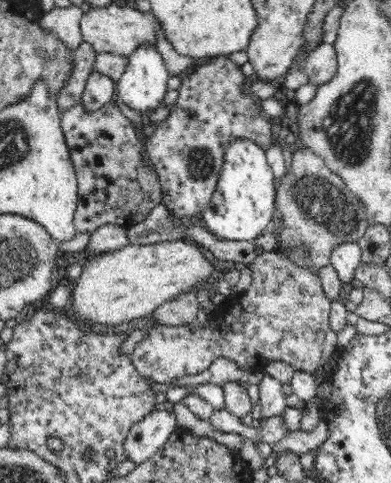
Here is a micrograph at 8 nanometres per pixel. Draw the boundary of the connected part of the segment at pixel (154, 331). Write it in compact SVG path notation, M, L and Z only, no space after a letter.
M281 250L264 251L250 264L253 280L250 286L237 296L230 296L225 304L218 305L208 316L207 324L200 327L197 322L182 326L152 325L131 354L132 364L142 377L154 382L169 383L185 376L204 372L216 358L235 362L241 370L263 372L272 361L291 364L296 371L314 373L320 364L324 337L331 330L329 316L331 304L324 293L319 275L313 274L290 260Z

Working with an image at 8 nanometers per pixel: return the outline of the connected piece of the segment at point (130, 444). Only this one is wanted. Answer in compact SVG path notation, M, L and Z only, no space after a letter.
M154 410L146 418L132 425L123 448L125 460L138 466L152 458L162 449L174 430L177 430L176 418L168 410Z

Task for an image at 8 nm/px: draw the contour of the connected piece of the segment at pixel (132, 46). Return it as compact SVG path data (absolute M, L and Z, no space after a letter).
M112 3L104 8L90 9L84 13L80 22L82 41L92 45L94 53L112 53L118 56L128 57L140 44L152 44L156 42L156 30L161 26L153 14L142 14L130 4L126 7L118 7Z

